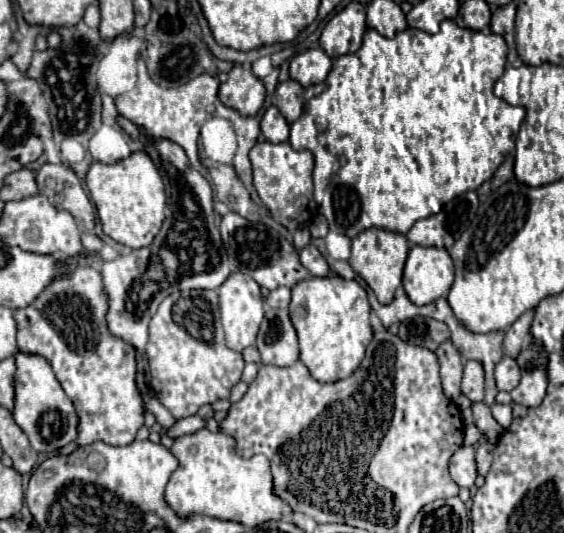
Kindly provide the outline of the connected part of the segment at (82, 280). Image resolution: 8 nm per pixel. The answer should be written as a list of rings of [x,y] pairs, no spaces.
[[[76,266],[74,270],[70,270],[66,276],[58,276],[50,286],[46,286],[46,290],[28,306],[28,308],[20,308],[16,310],[16,322],[18,322],[18,348],[24,352],[24,354],[36,354],[36,356],[42,356],[50,362],[58,382],[62,384],[64,392],[68,394],[68,398],[72,400],[74,408],[76,408],[76,414],[80,418],[78,422],[78,438],[76,438],[76,444],[78,446],[86,446],[86,444],[92,444],[92,442],[106,442],[106,444],[112,444],[112,446],[128,446],[130,442],[134,442],[136,438],[136,432],[138,428],[144,424],[144,400],[142,400],[142,394],[136,386],[136,362],[134,362],[134,346],[130,346],[130,342],[122,342],[122,338],[114,338],[110,334],[110,330],[106,330],[106,292],[102,290],[102,274],[92,268],[92,266]]]

